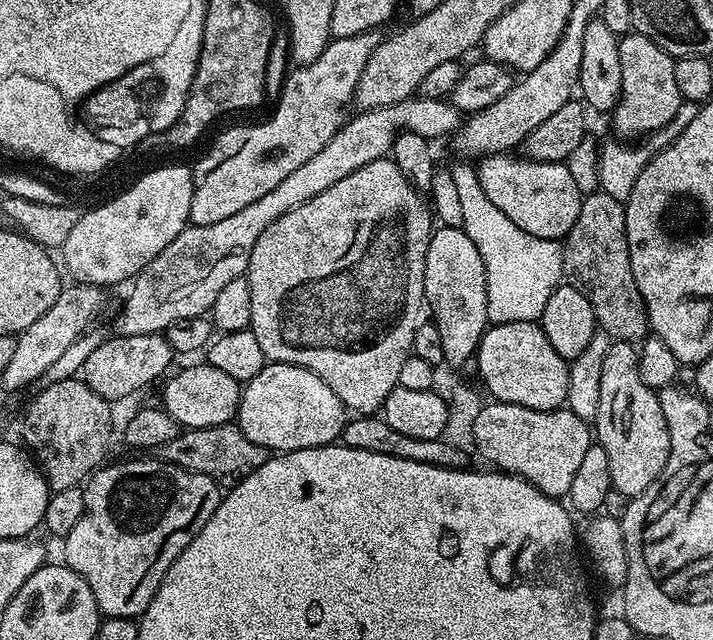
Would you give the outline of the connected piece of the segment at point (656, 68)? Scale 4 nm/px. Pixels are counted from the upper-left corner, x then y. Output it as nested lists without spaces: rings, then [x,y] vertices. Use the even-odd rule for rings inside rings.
[[[635,30],[619,37],[619,41],[619,61],[622,64],[621,96],[616,107],[611,110],[610,118],[612,128],[617,132],[615,135],[632,142],[636,140],[635,136],[647,138],[667,126],[678,113],[681,98],[674,78],[676,60],[671,54]]]

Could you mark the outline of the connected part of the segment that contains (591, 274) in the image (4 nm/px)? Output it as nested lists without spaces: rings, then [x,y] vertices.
[[[601,190],[585,195],[580,202],[578,222],[574,222],[574,226],[562,241],[562,251],[565,273],[586,294],[590,306],[594,306],[599,331],[605,332],[606,335],[612,337],[613,341],[631,341],[632,336],[644,338],[649,335],[650,325],[646,302],[638,290],[638,282],[634,282],[634,270],[630,266],[630,250],[626,238],[626,214],[623,203],[616,201]]]

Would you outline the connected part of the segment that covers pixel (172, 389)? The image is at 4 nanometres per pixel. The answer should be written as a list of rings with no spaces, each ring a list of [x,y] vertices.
[[[206,362],[192,364],[181,372],[175,372],[173,371],[163,381],[165,384],[162,407],[170,414],[170,418],[174,418],[174,422],[180,425],[181,429],[227,424],[239,413],[241,381],[230,378],[230,374],[226,374],[223,370],[214,370],[214,366]]]

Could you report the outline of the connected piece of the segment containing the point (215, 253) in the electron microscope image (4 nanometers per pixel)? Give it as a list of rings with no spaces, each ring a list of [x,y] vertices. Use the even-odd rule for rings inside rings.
[[[421,96],[408,97],[401,104],[391,104],[388,107],[376,107],[363,109],[354,118],[349,117],[343,127],[335,132],[334,138],[330,140],[312,158],[298,166],[289,177],[270,190],[269,194],[264,194],[258,198],[258,202],[252,202],[243,210],[238,210],[236,214],[230,214],[227,218],[222,218],[219,222],[206,224],[190,224],[184,228],[182,234],[178,234],[157,258],[147,264],[133,279],[131,290],[126,298],[126,302],[114,320],[113,331],[120,336],[133,336],[134,334],[150,334],[163,332],[171,323],[178,322],[179,319],[192,318],[205,315],[217,298],[219,291],[227,283],[232,282],[238,276],[247,273],[250,254],[253,253],[255,242],[261,237],[262,231],[266,230],[275,222],[278,217],[288,212],[295,206],[300,206],[303,202],[308,202],[315,195],[323,190],[328,190],[334,186],[341,178],[346,178],[347,174],[352,174],[354,170],[361,169],[369,162],[381,160],[389,155],[394,138],[401,131],[412,132],[422,135],[429,142],[442,136],[453,135],[462,123],[462,114],[457,111],[447,99],[426,99]]]

